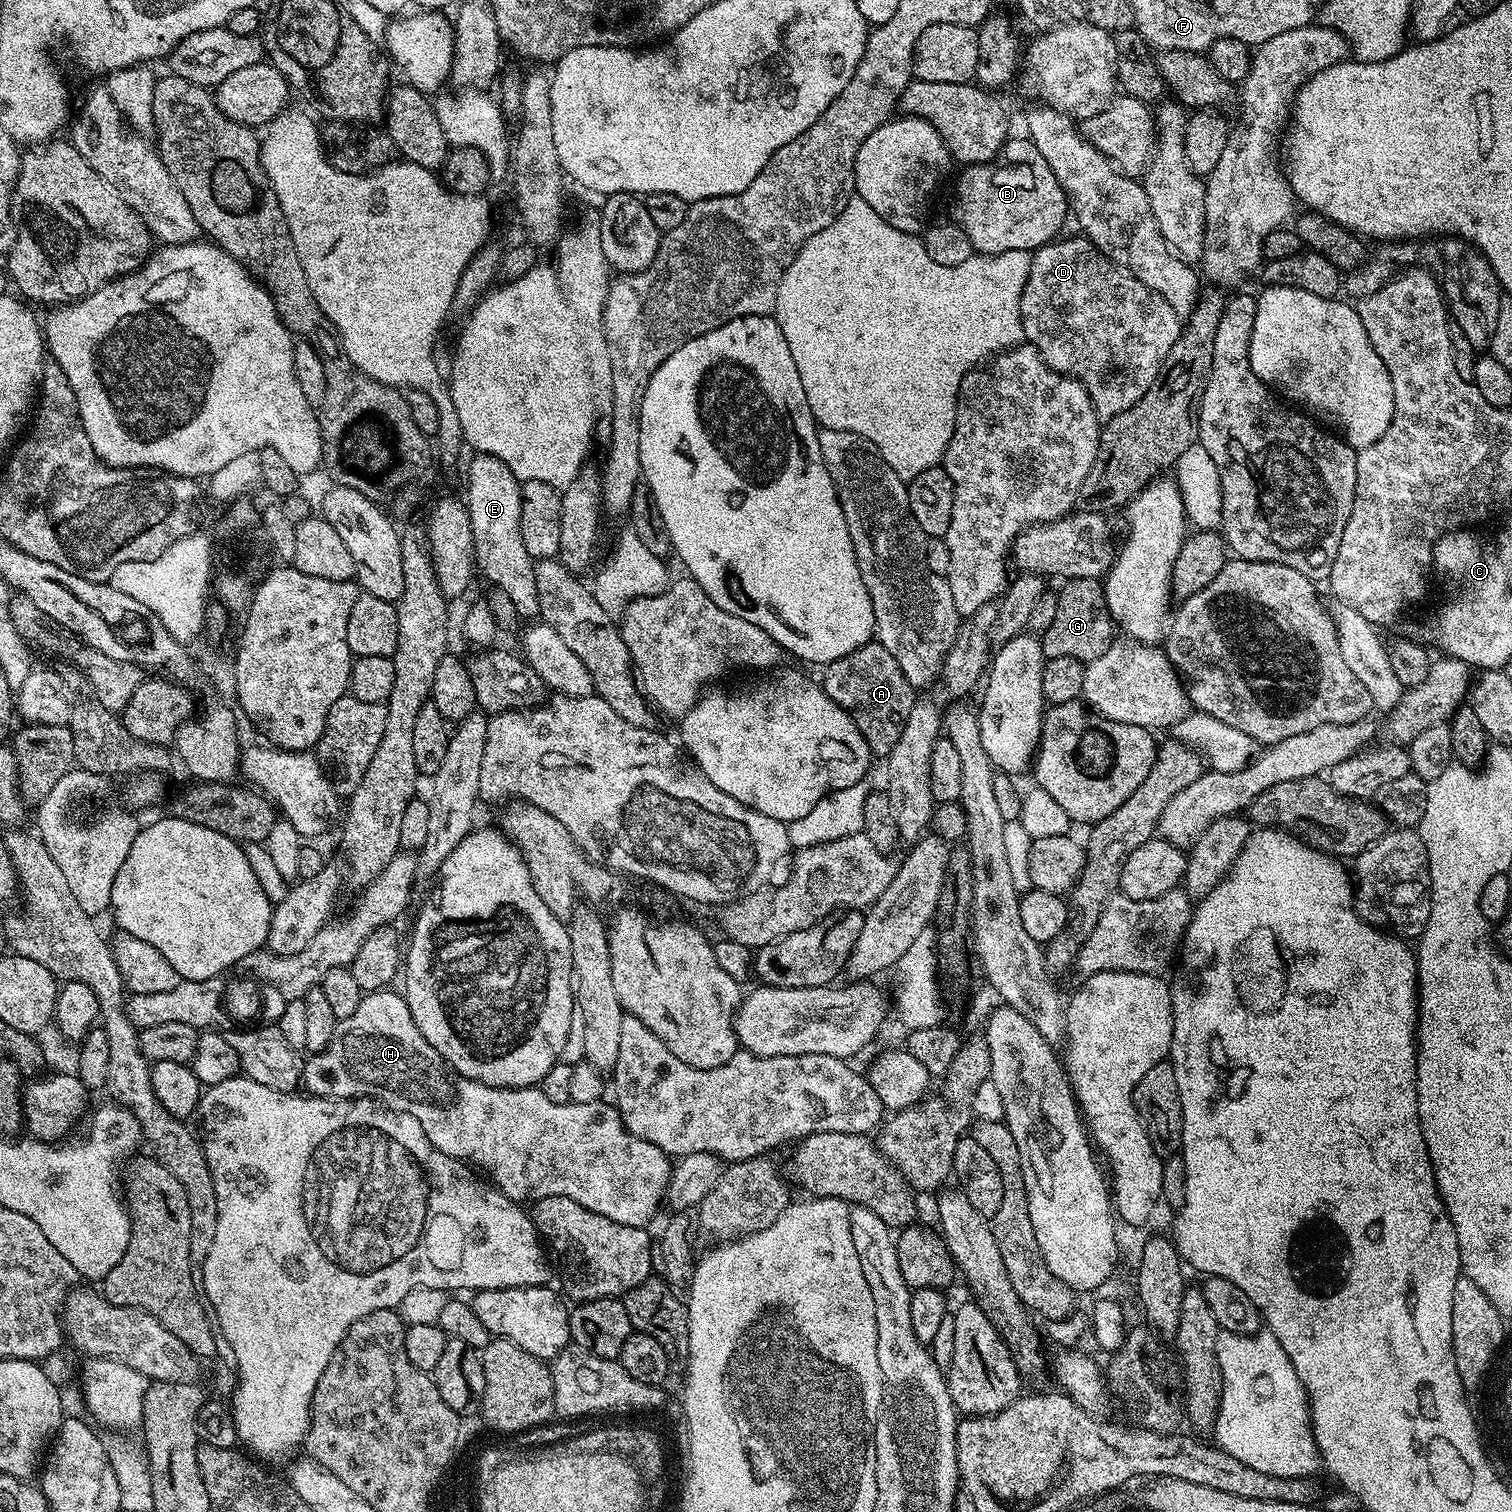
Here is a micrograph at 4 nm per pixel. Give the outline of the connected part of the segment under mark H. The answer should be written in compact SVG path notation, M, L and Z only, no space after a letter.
M392 991L369 992L361 995L358 1010L354 1010L354 1014L350 1014L350 1018L337 1023L328 1045L321 1052L307 1057L304 1064L302 1084L311 1095L325 1098L371 1098L383 1104L385 1108L392 1108L396 1112L405 1112L414 1118L418 1118L418 1126L422 1126L422 1130L426 1130L426 1138L430 1138L432 1145L438 1150L442 1150L442 1154L451 1156L453 1160L463 1160L465 1164L476 1170L485 1168L492 1175L490 1177L491 1183L499 1188L503 1196L508 1196L517 1202L525 1202L524 1200L535 1202L551 1196L565 1196L566 1198L574 1198L574 1202L586 1206L586 1210L594 1210L594 1214L602 1214L622 1226L643 1228L651 1225L650 1222L655 1218L660 1204L662 1206L665 1203L665 1192L674 1164L658 1146L654 1146L649 1140L643 1140L629 1132L615 1103L604 1104L605 1101L599 1099L585 1104L573 1104L571 1102L555 1104L550 1102L550 1098L546 1098L546 1094L542 1094L539 1087L536 1086L531 1088L491 1088L480 1080L471 1080L462 1074L458 1074L449 1066L446 1058L442 1058L442 1054L438 1054L438 1050L434 1050L434 1046L430 1046L430 1042L426 1042L426 1038L422 1038L422 1030L418 1030L403 995L399 991Z

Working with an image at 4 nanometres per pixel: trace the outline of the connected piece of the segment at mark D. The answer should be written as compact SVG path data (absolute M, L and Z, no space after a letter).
M1087 238L1057 239L1045 244L1032 256L1028 281L1020 299L1020 319L1024 321L1023 339L1033 344L1048 365L1064 376L1073 376L1090 394L1101 421L1107 422L1150 390L1157 374L1182 331L1182 320L1170 310L1170 302L1150 286L1138 282L1134 274L1106 259Z

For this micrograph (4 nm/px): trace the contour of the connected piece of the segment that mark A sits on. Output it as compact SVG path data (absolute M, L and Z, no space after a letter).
M871 640L850 654L832 660L823 672L820 684L824 692L851 714L873 755L886 758L897 744L916 699L916 690L906 681L894 656L880 643Z

